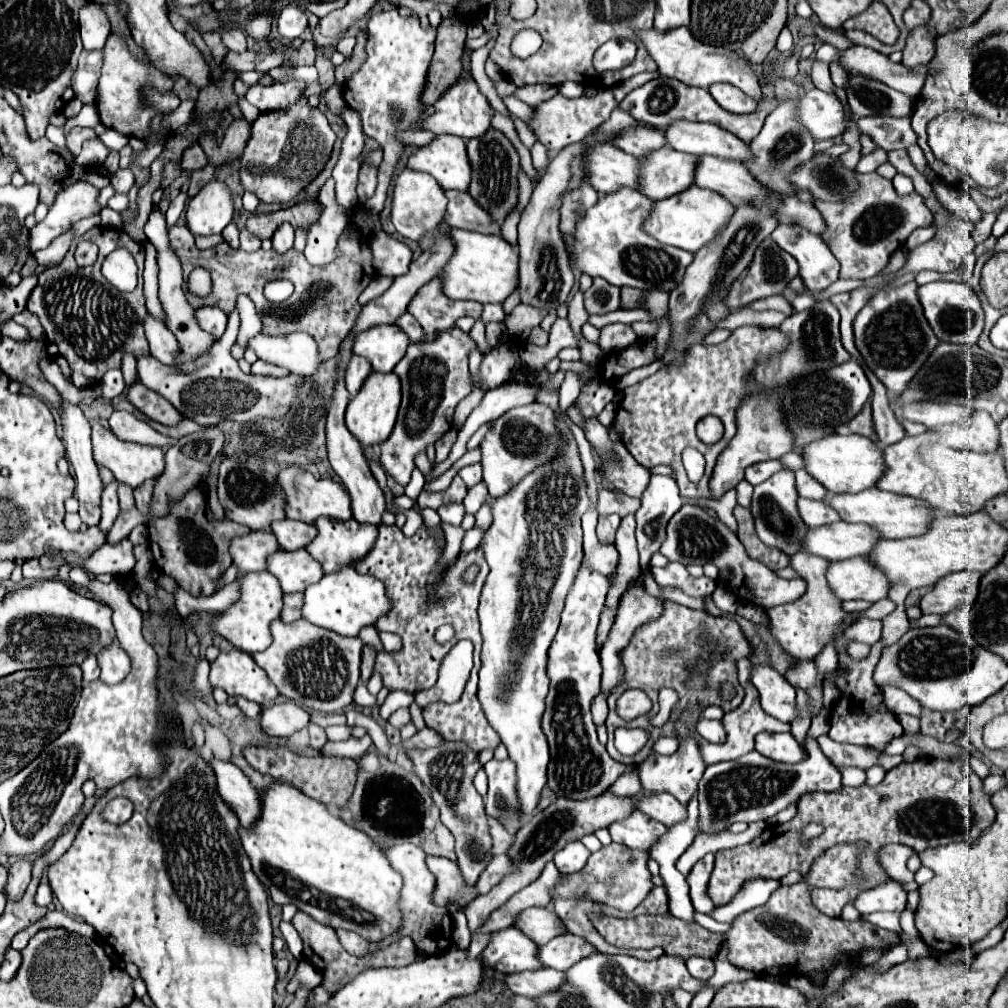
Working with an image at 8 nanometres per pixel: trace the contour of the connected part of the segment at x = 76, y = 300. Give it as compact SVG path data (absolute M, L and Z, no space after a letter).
M93 227L93 243L99 247L99 259L95 261L95 267L77 267L71 249L61 267L39 273L39 283L27 301L27 309L39 317L45 329L49 357L59 363L65 379L69 379L75 387L99 383L105 371L121 367L121 355L125 351L133 353L135 357L149 353L143 333L143 317L147 315L143 285L137 285L137 289L131 293L121 293L101 275L103 259L121 247L121 243L133 253L141 275L145 259L143 245L135 243L123 229L107 227Z

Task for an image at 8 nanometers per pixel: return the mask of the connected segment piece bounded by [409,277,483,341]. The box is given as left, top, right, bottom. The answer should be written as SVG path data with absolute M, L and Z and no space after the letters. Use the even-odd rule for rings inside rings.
M431 279L425 283L409 303L409 313L421 323L425 337L423 341L431 341L437 337L439 331L455 327L459 317L471 315L481 317L483 305L475 301L453 301L443 295L439 279Z

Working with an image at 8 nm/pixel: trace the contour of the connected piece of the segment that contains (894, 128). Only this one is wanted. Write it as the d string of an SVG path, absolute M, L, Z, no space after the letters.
M861 117L857 125L863 133L867 133L873 139L875 145L879 145L885 151L903 149L917 141L909 117Z

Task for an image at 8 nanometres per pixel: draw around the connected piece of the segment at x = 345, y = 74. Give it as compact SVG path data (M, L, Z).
M357 33L355 37L357 37L357 45L355 45L353 55L351 55L341 67L335 69L335 77L337 77L337 83L339 83L339 85L343 85L343 83L359 69L359 65L361 65L363 59L365 59L363 47L365 47L365 41L367 41L367 33Z

